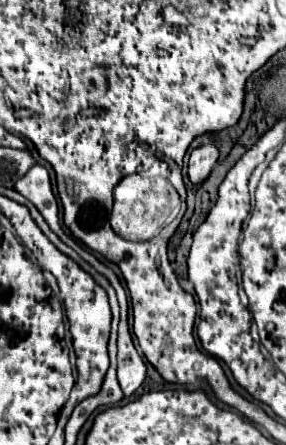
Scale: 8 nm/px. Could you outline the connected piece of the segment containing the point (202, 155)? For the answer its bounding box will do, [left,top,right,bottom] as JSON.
[187,144,217,184]

